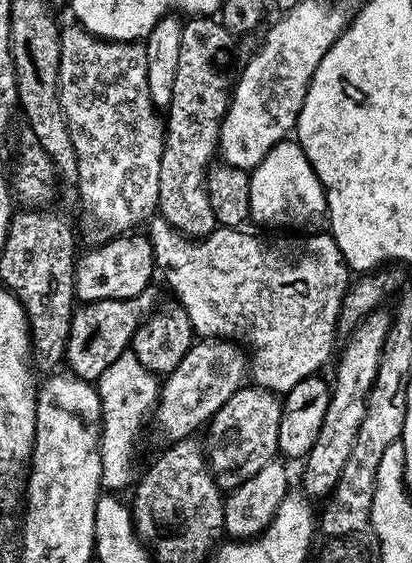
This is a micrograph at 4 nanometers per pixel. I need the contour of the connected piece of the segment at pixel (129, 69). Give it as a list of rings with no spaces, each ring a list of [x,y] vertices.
[[[70,24],[60,34],[60,72],[58,73],[58,91],[60,104],[64,108],[64,116],[68,120],[68,132],[72,132],[72,144],[76,144],[76,160],[78,161],[78,181],[76,189],[82,197],[82,206],[110,232],[130,232],[147,221],[155,213],[160,192],[160,160],[162,159],[162,140],[164,137],[164,118],[156,109],[148,92],[148,60],[146,47],[138,42],[108,42],[105,38],[95,38],[86,33],[81,26]]]

